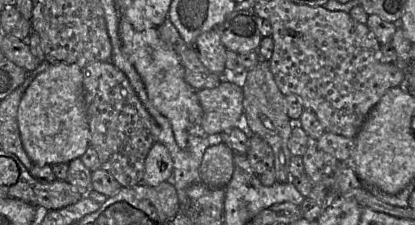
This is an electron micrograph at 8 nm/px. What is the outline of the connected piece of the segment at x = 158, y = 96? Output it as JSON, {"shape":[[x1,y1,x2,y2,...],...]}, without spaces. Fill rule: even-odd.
{"shape":[[119,16,119,36,123,51,140,75,149,100,170,121,178,146,186,148,190,134,207,136,201,128,203,112,196,95,198,90,185,81,179,56,160,39,157,28,136,31,125,18]]}

